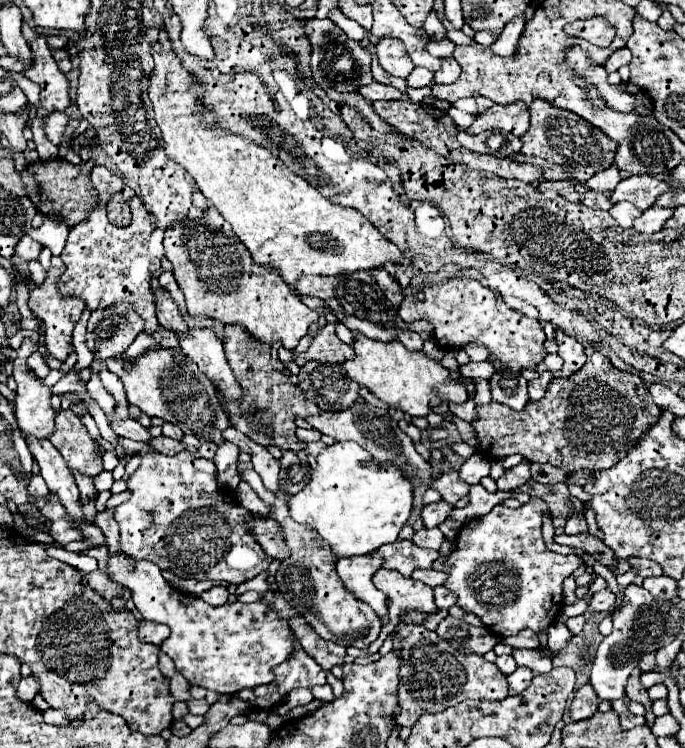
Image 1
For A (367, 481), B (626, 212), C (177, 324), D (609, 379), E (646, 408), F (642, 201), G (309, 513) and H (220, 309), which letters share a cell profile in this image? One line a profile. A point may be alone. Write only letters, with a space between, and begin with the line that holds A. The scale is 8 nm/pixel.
A G
B
C
D E
F
H

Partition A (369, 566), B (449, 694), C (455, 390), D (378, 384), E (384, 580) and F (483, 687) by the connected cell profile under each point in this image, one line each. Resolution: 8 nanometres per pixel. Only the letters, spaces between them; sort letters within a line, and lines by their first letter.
A
B F
C D
E

